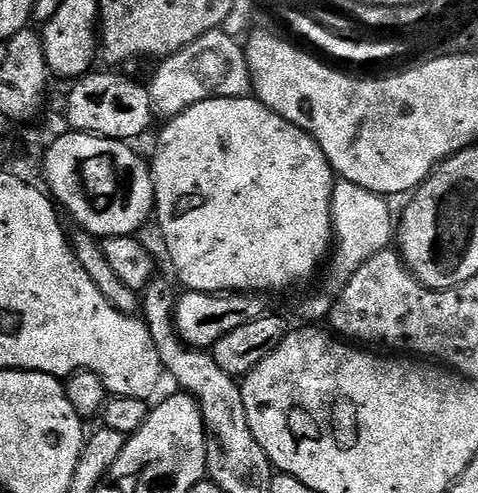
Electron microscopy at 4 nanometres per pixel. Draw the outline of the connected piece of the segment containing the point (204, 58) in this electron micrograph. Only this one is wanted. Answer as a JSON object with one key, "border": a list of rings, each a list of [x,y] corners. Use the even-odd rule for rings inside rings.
{"border":[[[220,28],[208,31],[203,37],[196,39],[191,46],[185,47],[173,56],[166,57],[151,82],[149,81],[150,96],[154,111],[161,117],[172,118],[186,112],[193,105],[210,103],[217,97],[248,97],[252,91],[249,64],[245,55],[240,51],[236,40],[229,36],[226,29]]]}

